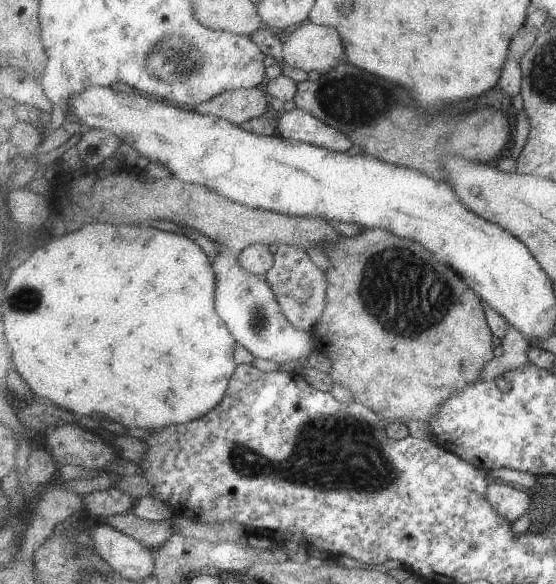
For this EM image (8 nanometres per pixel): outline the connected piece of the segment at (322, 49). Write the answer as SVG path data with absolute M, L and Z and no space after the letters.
M305 22L293 29L293 34L283 46L284 64L301 68L308 72L317 70L321 75L329 74L334 68L347 63L346 48L344 40L338 28L327 25L316 25L313 22Z

